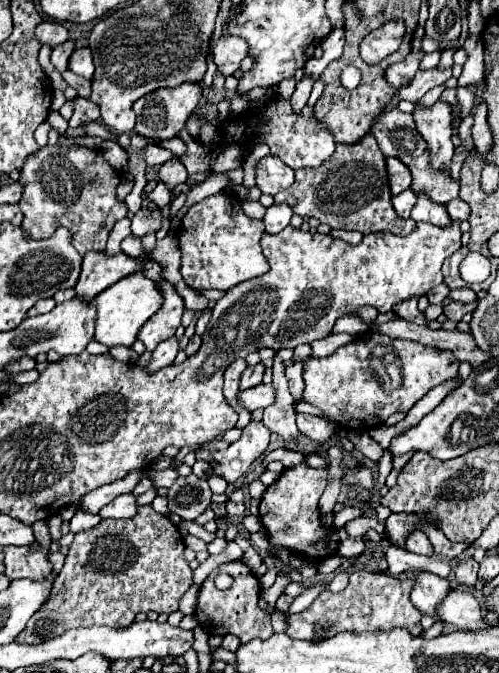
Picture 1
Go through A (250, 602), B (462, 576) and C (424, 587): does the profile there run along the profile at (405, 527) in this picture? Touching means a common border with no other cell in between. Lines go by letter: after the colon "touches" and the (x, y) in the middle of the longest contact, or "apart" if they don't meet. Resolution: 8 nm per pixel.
A: apart
B: apart
C: apart

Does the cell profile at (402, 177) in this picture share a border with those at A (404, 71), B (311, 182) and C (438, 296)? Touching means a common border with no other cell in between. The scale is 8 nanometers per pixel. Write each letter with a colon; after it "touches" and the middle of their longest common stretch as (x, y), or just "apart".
A: apart
B: touches (388, 177)
C: apart

